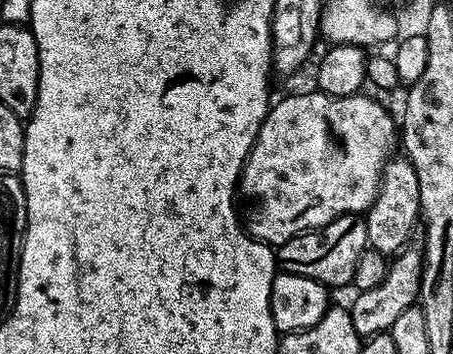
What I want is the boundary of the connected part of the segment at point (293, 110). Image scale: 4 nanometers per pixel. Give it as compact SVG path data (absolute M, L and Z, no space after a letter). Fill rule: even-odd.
M315 90L308 94L286 94L282 101L271 103L270 113L264 118L260 130L256 134L256 142L248 154L248 158L242 167L242 178L240 181L241 195L258 203L258 209L254 212L250 224L248 220L248 231L255 240L264 244L280 246L288 242L293 236L301 236L303 232L313 232L316 228L322 228L328 222L332 222L337 216L353 216L365 214L372 206L372 202L378 196L378 187L382 181L382 171L387 160L391 159L394 146L396 148L396 120L390 117L390 112L378 100L373 100L367 94L355 94L353 96L329 96Z

